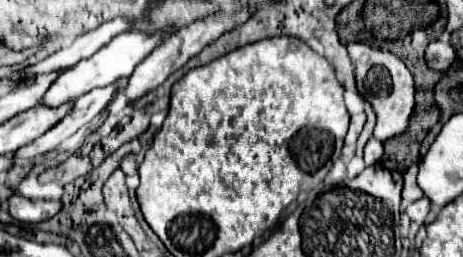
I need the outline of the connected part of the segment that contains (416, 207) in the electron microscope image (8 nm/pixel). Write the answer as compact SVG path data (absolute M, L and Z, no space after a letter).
M422 197L422 199L418 199L418 201L414 201L414 203L410 203L410 205L406 207L406 213L408 213L410 221L412 221L412 223L410 223L410 235L408 235L412 241L414 241L416 231L418 231L420 225L424 223L428 211L430 211L430 199L428 199L428 197Z

